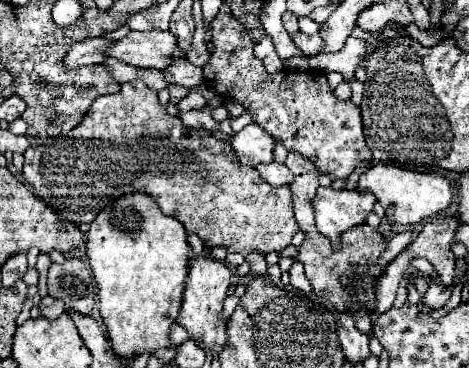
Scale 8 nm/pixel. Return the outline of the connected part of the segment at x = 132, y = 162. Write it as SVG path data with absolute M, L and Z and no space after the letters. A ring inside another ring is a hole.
M141 79L131 81L131 83L123 83L123 85L121 85L121 91L119 91L117 95L105 95L105 97L101 97L101 99L95 99L95 101L91 103L89 111L85 113L83 121L81 121L73 131L69 131L67 137L65 137L65 135L59 135L59 137L55 137L55 139L47 139L47 141L45 141L43 145L39 145L39 147L29 147L29 149L23 153L23 155L25 155L23 177L25 177L25 181L33 187L35 195L45 201L47 207L51 207L53 211L57 211L57 215L61 215L61 219L67 219L67 221L71 221L71 223L77 223L77 225L91 223L91 221L97 217L97 213L99 213L107 203L115 201L117 197L121 197L121 195L125 195L125 193L131 193L131 191L145 191L145 193L149 193L149 195L155 197L157 205L161 207L163 213L169 213L169 215L175 213L177 219L185 225L187 233L199 235L199 239L201 239L207 247L225 247L225 249L229 249L231 253L249 255L249 253L253 253L253 251L259 251L259 253L281 251L281 249L285 249L285 247L291 243L293 235L295 235L295 232L299 228L295 215L293 215L291 189L289 189L287 185L283 185L283 187L271 187L269 183L265 183L265 181L259 177L257 169L253 169L253 167L245 167L245 171L241 171L241 165L237 163L237 155L233 155L231 145L219 141L217 137L213 137L213 135L211 135L209 131L205 131L205 129L191 129L191 127L185 127L179 117L165 115L165 107L159 103L157 93L151 91L149 87L145 87L145 83L143 83ZM67 137L69 137L69 141L73 141L73 139L79 141L79 139L81 139L81 141L85 141L87 145L67 145Z

